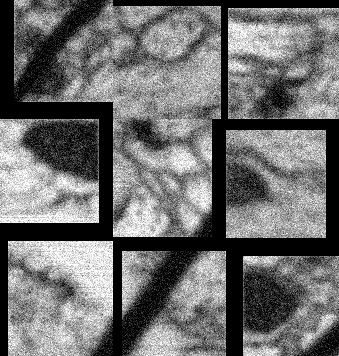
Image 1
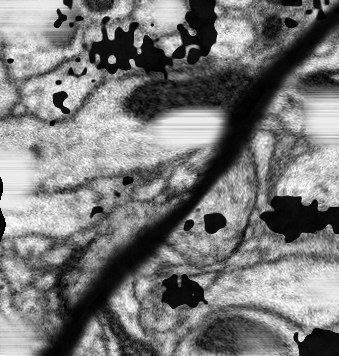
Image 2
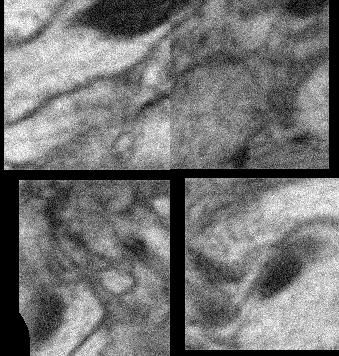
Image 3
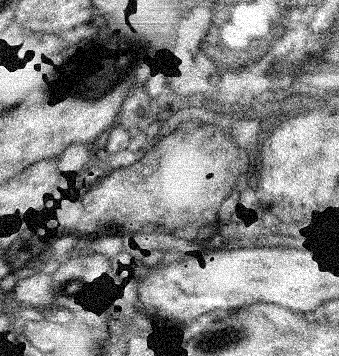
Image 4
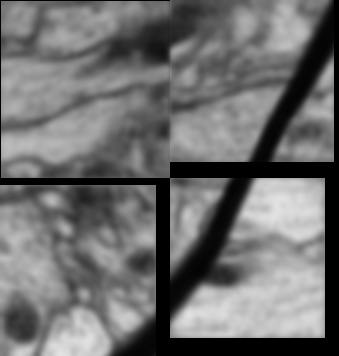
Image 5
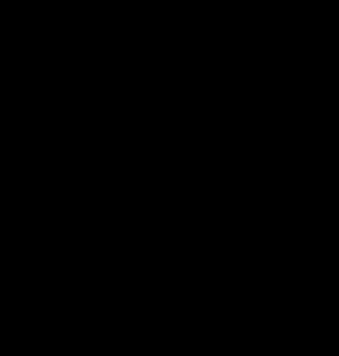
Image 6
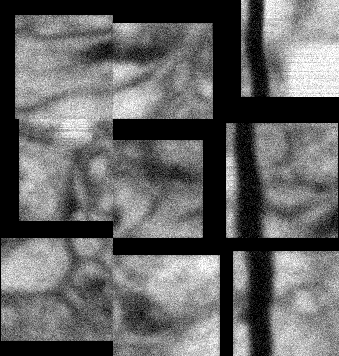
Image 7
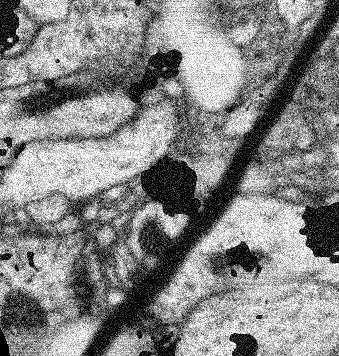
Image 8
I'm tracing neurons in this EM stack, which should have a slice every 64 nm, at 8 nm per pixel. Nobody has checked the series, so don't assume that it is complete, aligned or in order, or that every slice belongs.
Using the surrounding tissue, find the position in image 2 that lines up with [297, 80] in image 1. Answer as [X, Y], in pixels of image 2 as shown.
[81, 246]

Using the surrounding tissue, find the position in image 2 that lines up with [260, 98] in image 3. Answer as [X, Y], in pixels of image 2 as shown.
[261, 165]

